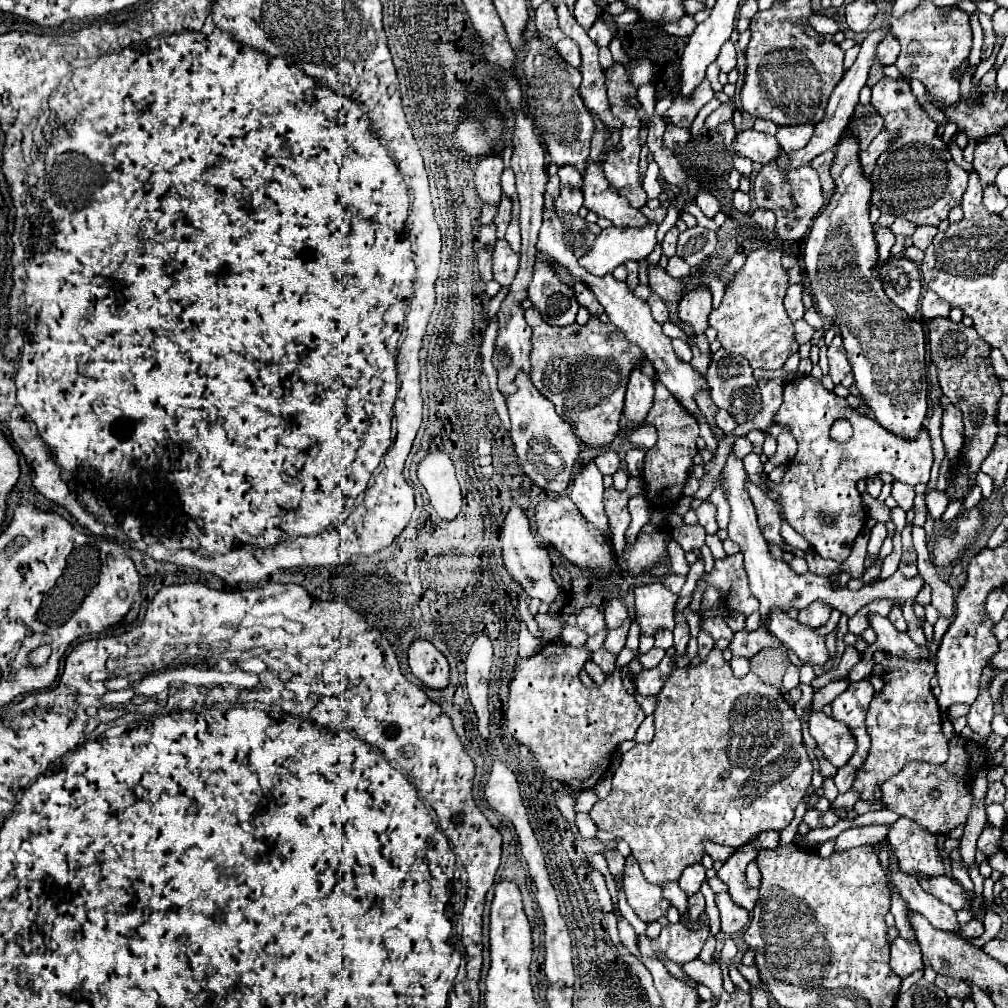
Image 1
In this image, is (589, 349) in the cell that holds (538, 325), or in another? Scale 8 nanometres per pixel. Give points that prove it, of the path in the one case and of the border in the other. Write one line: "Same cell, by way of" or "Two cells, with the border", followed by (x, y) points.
Same cell, by way of (563, 340)

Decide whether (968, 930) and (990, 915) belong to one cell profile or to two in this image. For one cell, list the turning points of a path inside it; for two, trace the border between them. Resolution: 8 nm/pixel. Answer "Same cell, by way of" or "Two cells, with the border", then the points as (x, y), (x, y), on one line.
Two cells, with the border (969, 941), (973, 938), (979, 938), (984, 934), (983, 923)

